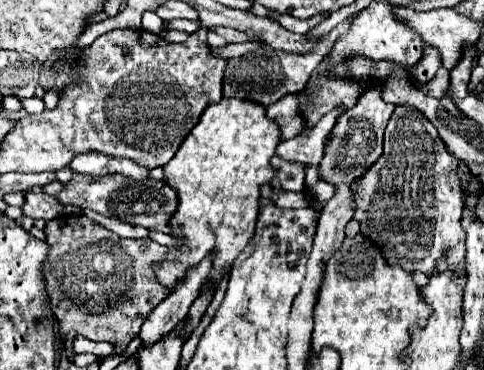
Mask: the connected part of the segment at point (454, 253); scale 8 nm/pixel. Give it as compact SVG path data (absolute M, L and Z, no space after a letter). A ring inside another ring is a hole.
M396 106L386 134L384 144L392 144L394 150L386 150L378 162L354 182L356 192L356 214L354 218L360 220L360 232L372 238L390 266L400 266L408 272L420 270L426 276L434 274L436 270L454 270L454 274L466 276L466 268L462 266L466 256L466 234L460 226L462 220L462 190L460 180L456 176L458 162L452 154L448 154L442 138L438 136L436 128L424 118L424 114L416 112L410 106Z

